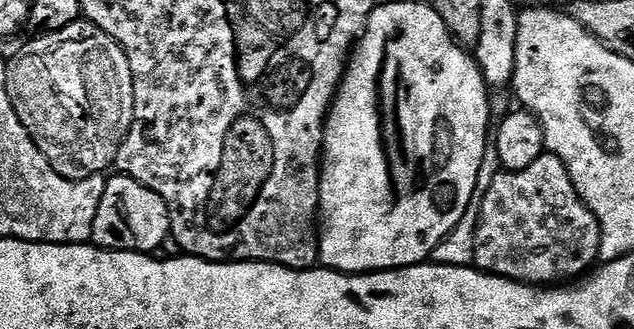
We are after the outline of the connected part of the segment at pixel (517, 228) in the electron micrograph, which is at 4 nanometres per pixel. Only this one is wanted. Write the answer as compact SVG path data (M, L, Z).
M543 154L525 170L501 170L496 178L492 178L492 186L488 186L478 204L473 267L480 272L489 272L491 276L516 280L519 284L554 286L559 282L573 281L570 280L573 276L589 273L598 260L601 241L602 228L592 210L580 198L564 162L559 156Z

